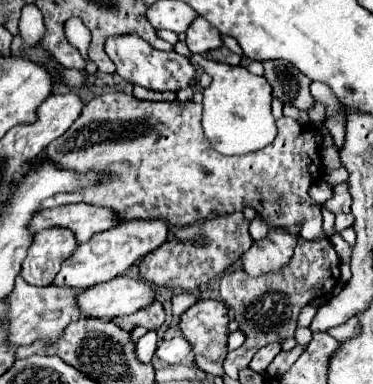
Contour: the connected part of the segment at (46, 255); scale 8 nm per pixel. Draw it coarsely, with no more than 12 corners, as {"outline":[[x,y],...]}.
{"outline":[[45,228],[23,260],[21,276],[53,282],[79,242],[69,228]]}

